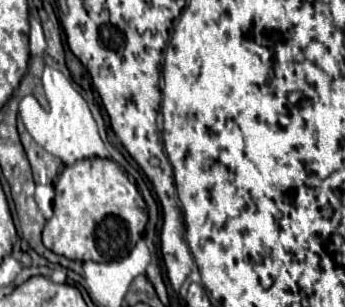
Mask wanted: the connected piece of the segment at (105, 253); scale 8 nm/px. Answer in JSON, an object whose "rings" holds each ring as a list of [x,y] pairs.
{"rings":[[[89,158],[77,160],[71,166],[61,170],[59,180],[55,182],[55,200],[53,200],[53,220],[47,222],[43,230],[45,248],[61,254],[69,260],[93,260],[93,262],[111,262],[129,256],[135,248],[137,240],[143,236],[147,226],[147,204],[135,184],[127,178],[127,174],[109,158]]]}

